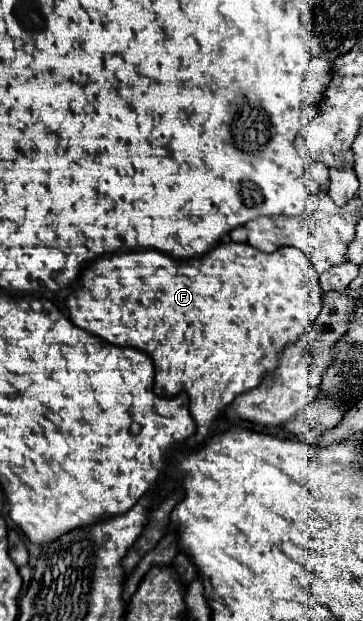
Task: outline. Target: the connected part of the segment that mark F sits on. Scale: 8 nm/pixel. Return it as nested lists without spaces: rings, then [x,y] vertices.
[[[225,240],[215,244],[207,254],[203,256],[195,256],[195,258],[187,258],[187,260],[173,260],[171,256],[159,252],[159,250],[135,250],[135,252],[115,252],[109,256],[101,256],[95,262],[87,264],[81,270],[79,276],[79,288],[70,295],[66,301],[69,312],[69,318],[75,326],[87,330],[89,334],[95,334],[115,346],[131,346],[137,350],[145,350],[145,354],[151,356],[153,364],[155,364],[155,394],[161,396],[175,396],[179,392],[185,392],[191,400],[191,416],[196,423],[195,435],[187,441],[191,448],[200,445],[205,437],[209,434],[211,422],[221,414],[221,410],[225,406],[229,406],[239,394],[249,392],[251,388],[255,388],[261,378],[265,376],[265,372],[273,370],[273,366],[277,366],[277,354],[283,346],[295,342],[305,330],[309,330],[309,326],[313,324],[313,318],[317,318],[319,310],[321,310],[321,286],[319,286],[319,274],[313,270],[313,266],[309,266],[309,260],[305,258],[305,254],[301,250],[297,250],[295,246],[281,246],[275,252],[267,254],[261,252],[257,248],[253,248],[251,244],[241,244],[241,242],[233,242],[233,240]]]

